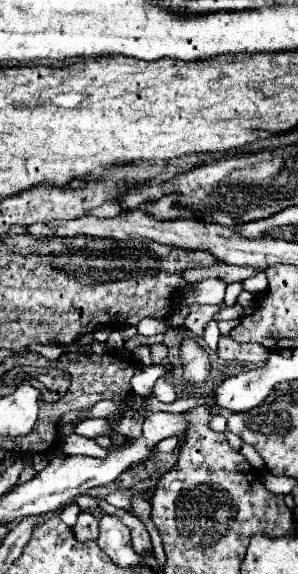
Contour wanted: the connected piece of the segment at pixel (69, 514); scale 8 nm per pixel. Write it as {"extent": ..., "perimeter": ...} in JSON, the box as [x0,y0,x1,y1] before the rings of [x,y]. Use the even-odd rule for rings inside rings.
{"extent":[59,502,81,528],"perimeter":[[[71,502],[69,506],[65,506],[65,508],[59,512],[59,518],[61,518],[69,528],[71,528],[71,526],[75,526],[79,512],[81,512],[81,508],[79,508],[75,502]]]}

